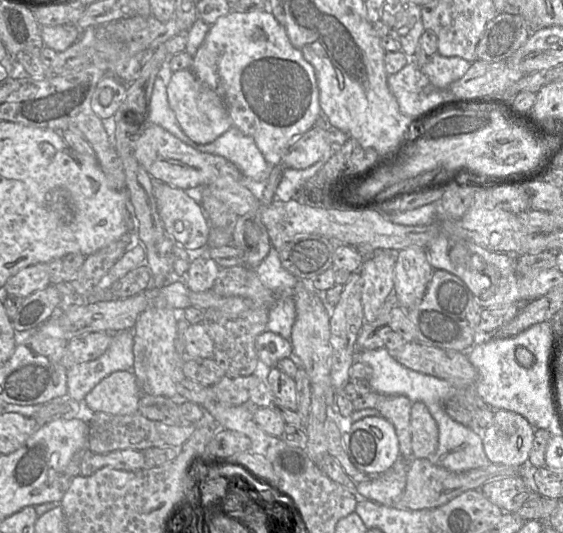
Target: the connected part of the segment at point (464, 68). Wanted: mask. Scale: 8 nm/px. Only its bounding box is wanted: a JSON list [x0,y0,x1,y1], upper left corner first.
[421,53,472,90]

